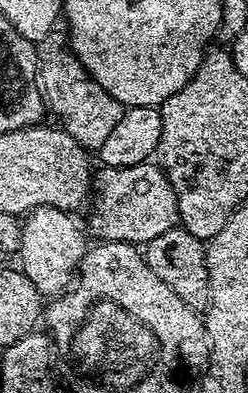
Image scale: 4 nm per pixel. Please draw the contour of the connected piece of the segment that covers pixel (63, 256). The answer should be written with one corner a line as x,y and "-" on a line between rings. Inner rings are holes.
38,206
25,215
22,225
22,243
18,249
22,273
36,284
39,294
58,294
66,285
73,283
76,271
88,249
87,235
73,222
71,215
55,206

